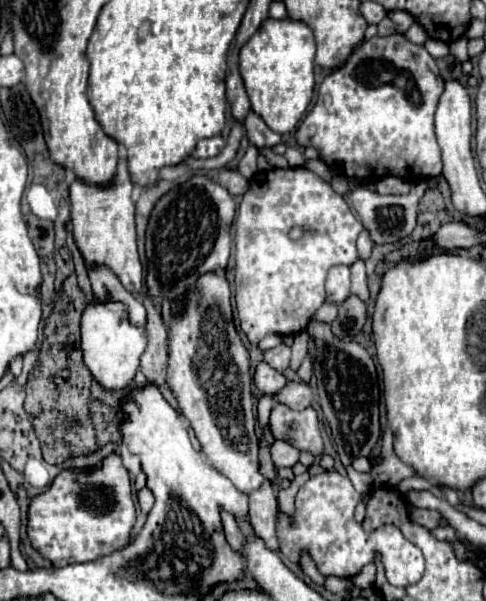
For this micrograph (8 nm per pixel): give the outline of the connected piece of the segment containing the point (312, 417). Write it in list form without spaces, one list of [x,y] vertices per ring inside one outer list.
[[[274,403],[270,413],[270,433],[276,441],[286,441],[300,451],[322,455],[324,441],[316,411],[312,407],[294,411],[288,405]]]

